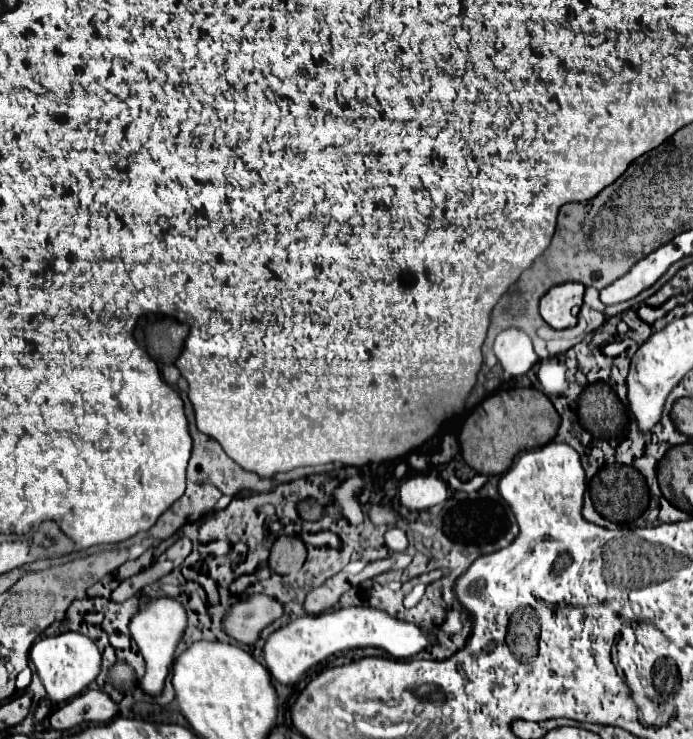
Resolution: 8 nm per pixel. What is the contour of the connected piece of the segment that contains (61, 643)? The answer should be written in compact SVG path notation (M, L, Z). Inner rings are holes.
M63 632L59 636L35 642L35 646L31 648L31 662L37 668L37 674L47 690L47 696L53 702L67 702L73 696L81 694L100 674L102 656L97 645L89 637L79 632ZM79 666L81 666L81 686L79 686Z

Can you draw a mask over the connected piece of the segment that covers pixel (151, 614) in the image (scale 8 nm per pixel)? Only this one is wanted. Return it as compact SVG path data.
M163 596L163 598L145 600L139 604L137 612L133 614L133 618L129 622L129 632L131 632L131 638L135 640L135 644L139 646L139 650L145 654L145 662L147 662L145 676L139 678L139 688L143 692L155 696L163 690L163 682L169 674L177 644L181 642L185 630L187 630L187 610L181 602Z

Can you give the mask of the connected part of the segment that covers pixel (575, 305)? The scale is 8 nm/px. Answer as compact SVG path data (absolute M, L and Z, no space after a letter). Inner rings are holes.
M567 282L551 288L541 298L541 316L553 328L573 328L577 324L577 312L583 304L585 286L579 282Z

